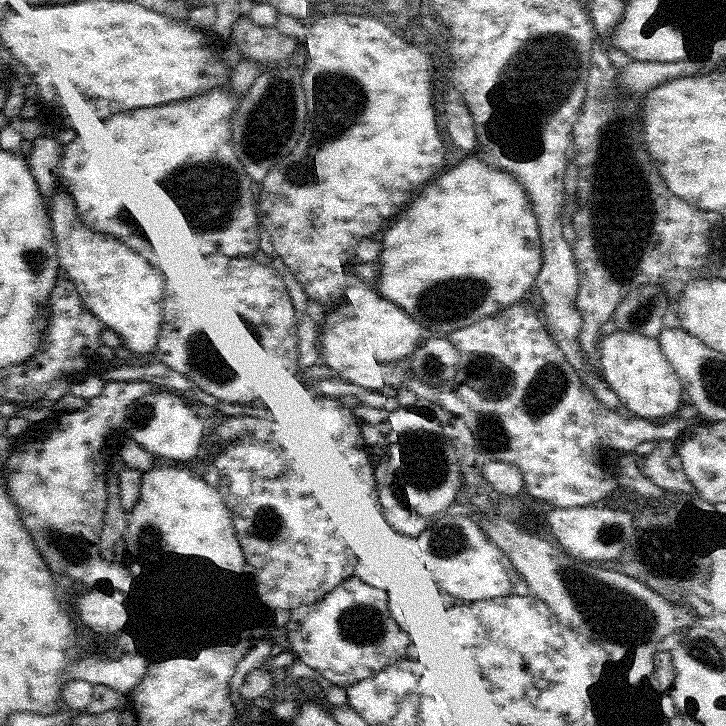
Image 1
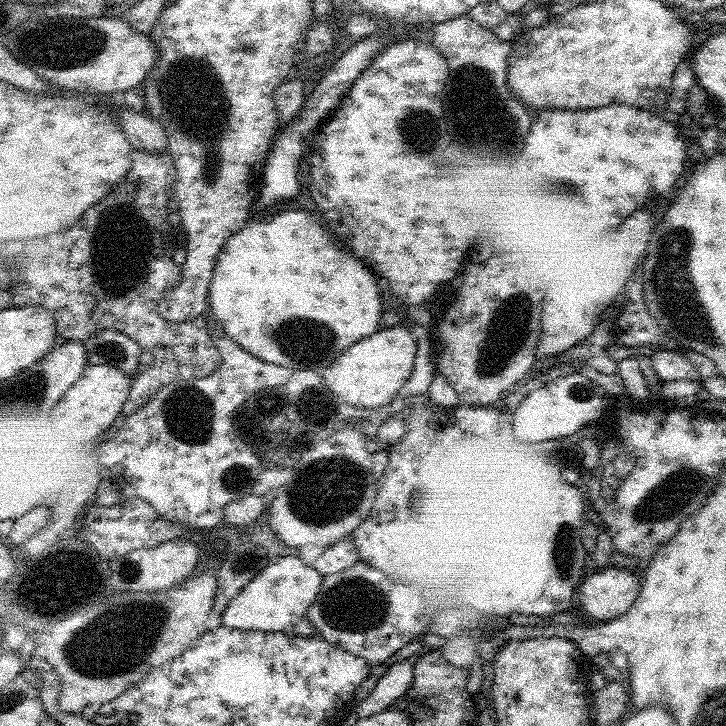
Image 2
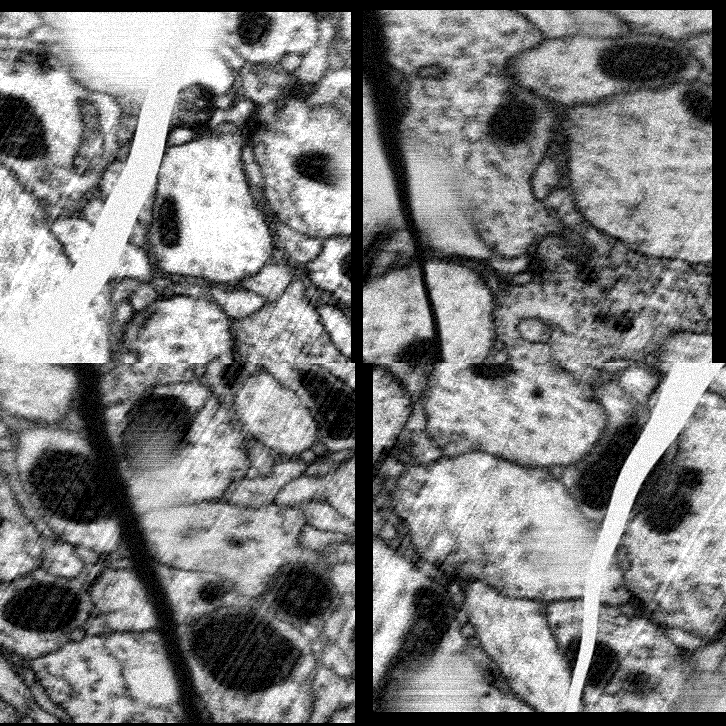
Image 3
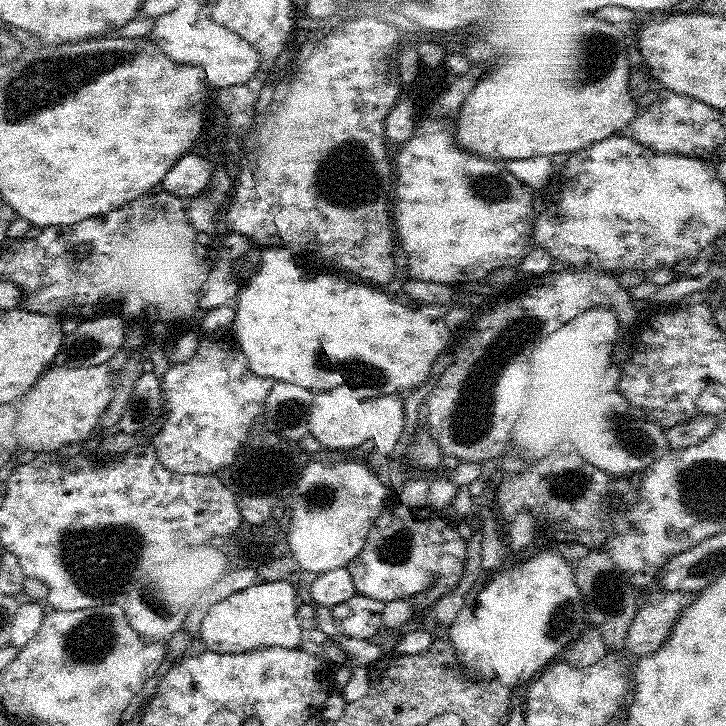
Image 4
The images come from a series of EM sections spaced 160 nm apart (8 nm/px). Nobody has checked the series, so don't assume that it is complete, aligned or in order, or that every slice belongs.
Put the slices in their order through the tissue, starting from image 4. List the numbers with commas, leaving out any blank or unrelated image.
4, 3, 2, 1

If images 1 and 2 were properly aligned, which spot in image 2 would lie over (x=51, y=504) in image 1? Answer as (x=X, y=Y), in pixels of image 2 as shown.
(x=656, y=475)

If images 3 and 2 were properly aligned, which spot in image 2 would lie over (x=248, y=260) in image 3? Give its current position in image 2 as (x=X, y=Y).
(x=483, y=610)

